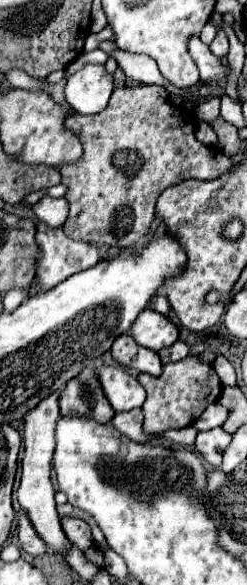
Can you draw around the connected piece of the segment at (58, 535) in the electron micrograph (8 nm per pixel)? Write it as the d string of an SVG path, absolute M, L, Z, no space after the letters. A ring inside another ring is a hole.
M51 393L51 397L43 399L31 413L25 417L25 429L23 429L23 441L25 441L25 457L21 461L21 485L17 489L17 501L21 509L29 515L35 531L39 537L47 543L51 553L59 553L71 543L67 541L61 523L59 523L59 513L55 509L55 499L53 499L53 485L51 485L51 457L55 451L55 427L59 421L59 393Z

